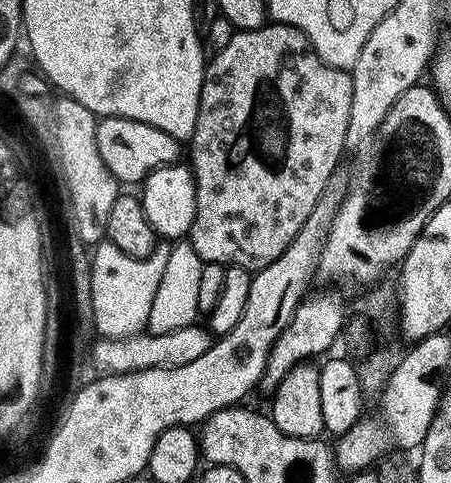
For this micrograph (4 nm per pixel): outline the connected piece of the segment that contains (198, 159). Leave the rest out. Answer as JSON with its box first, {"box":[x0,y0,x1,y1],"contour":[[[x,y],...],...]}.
{"box":[187,22,353,273],"contour":[[[270,22],[254,31],[237,31],[231,37],[231,41],[227,41],[227,45],[216,48],[214,55],[217,56],[214,59],[212,56],[208,60],[205,69],[197,124],[193,130],[193,138],[188,144],[189,159],[193,162],[191,177],[197,182],[197,192],[195,193],[195,221],[191,225],[187,241],[193,246],[195,253],[199,253],[201,262],[206,265],[221,263],[220,265],[242,267],[250,273],[256,273],[271,265],[271,261],[279,261],[279,257],[283,257],[287,245],[295,241],[299,229],[303,229],[307,217],[311,217],[311,209],[319,201],[331,173],[342,162],[341,154],[346,154],[345,138],[347,121],[351,117],[353,77],[346,68],[332,67],[323,62],[313,52],[309,38],[298,27],[289,27],[285,23]]]}

